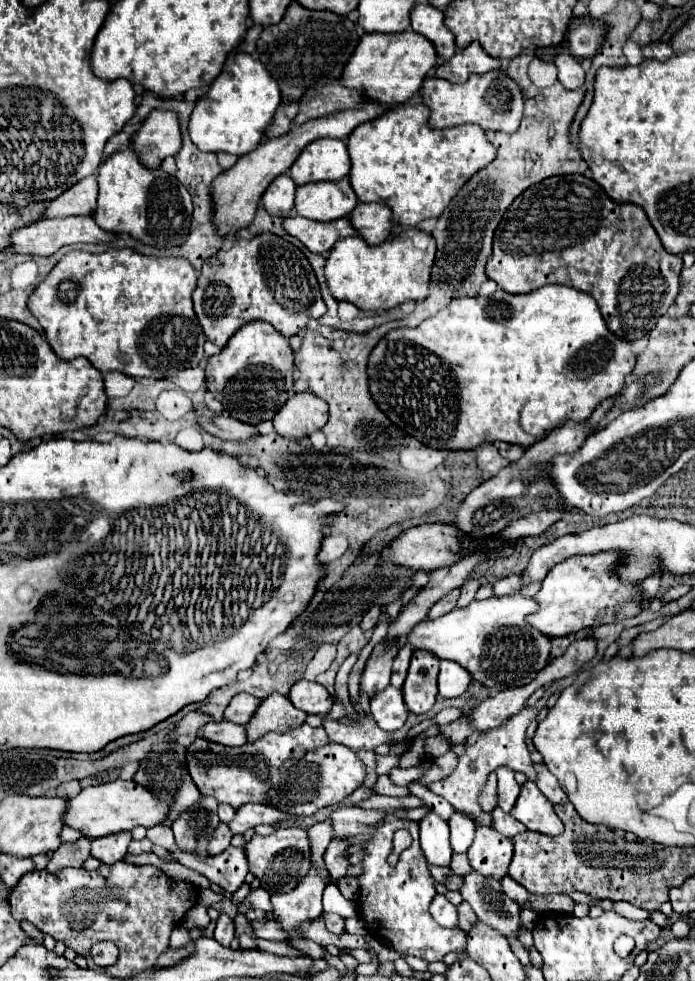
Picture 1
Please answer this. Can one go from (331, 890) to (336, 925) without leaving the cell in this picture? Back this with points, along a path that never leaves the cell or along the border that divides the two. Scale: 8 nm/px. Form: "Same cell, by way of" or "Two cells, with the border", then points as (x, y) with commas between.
Two cells, with the border (323, 911), (339, 914), (343, 919), (345, 919)

